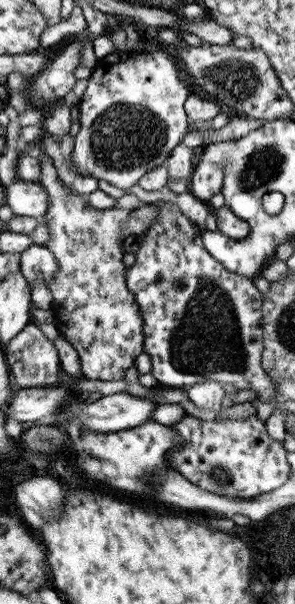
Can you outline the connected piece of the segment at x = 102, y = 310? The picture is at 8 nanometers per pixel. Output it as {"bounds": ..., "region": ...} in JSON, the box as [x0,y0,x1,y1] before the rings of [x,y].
{"bounds":[23,135,145,381],"region":[[[43,135],[37,136],[37,142],[33,146],[25,145],[23,155],[41,158],[40,184],[48,194],[48,209],[40,220],[49,229],[46,247],[55,255],[59,268],[48,284],[53,295],[50,307],[53,311],[53,323],[59,334],[76,348],[83,378],[98,381],[123,380],[127,369],[135,365],[137,357],[143,353],[145,340],[143,315],[139,311],[139,303],[135,303],[135,293],[127,289],[127,265],[123,261],[124,256],[128,256],[124,248],[125,222],[136,208],[101,210],[89,205],[87,195],[70,192],[61,180],[54,177],[53,159],[45,152]]]}

